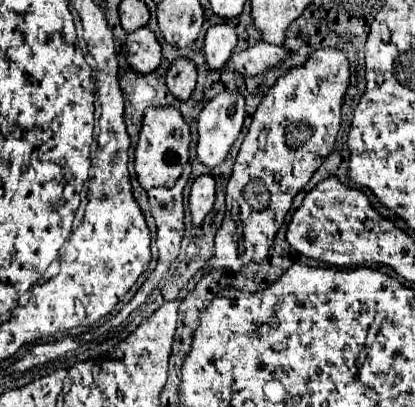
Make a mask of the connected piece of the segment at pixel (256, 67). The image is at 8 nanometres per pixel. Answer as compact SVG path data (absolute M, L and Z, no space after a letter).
M258 41L246 51L232 55L232 63L238 73L252 77L276 67L278 63L282 63L284 57L286 57L284 45L270 45L270 43Z

